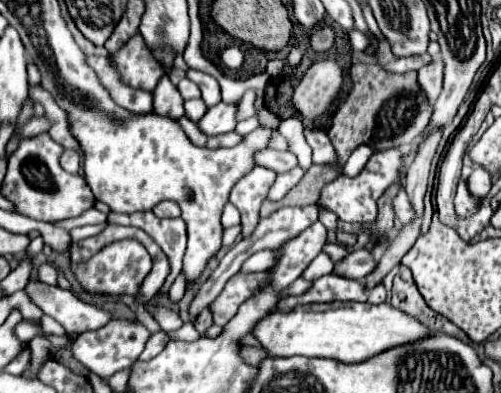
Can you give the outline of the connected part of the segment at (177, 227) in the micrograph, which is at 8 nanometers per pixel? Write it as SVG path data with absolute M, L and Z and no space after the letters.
M140 211L134 215L108 215L110 223L118 223L118 225L132 225L132 227L140 227L144 229L158 245L160 249L168 255L170 259L170 275L162 287L162 291L166 293L170 289L170 283L174 281L174 275L178 275L178 271L182 269L182 257L184 257L184 249L186 249L186 225L182 223L182 219L160 219L156 217L152 211Z

